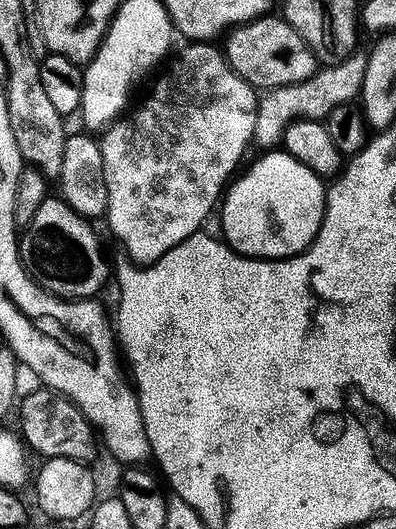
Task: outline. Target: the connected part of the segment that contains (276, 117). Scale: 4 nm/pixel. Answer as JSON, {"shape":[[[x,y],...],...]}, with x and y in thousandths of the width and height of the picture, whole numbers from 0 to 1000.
{"shape":[[[902,100],[874,115],[841,127],[818,123],[806,129],[798,142],[760,159],[722,161],[717,166],[692,166],[657,187],[652,229],[641,244],[641,270],[659,282],[697,282],[717,268],[722,244],[765,225],[795,233],[823,229],[833,214],[856,202],[879,202],[907,189],[914,161],[924,153],[929,129],[929,104]]]}

